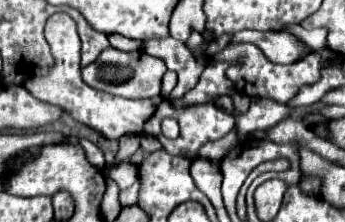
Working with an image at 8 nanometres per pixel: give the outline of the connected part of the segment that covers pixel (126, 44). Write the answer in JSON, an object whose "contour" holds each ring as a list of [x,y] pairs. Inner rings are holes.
{"contour":[[[108,35],[108,39],[110,39],[110,45],[120,51],[136,51],[142,47],[142,41],[134,41],[124,35]]]}

